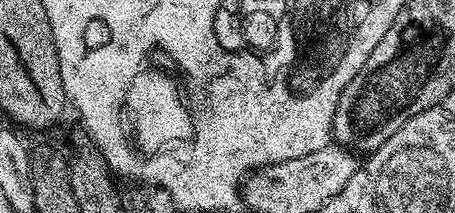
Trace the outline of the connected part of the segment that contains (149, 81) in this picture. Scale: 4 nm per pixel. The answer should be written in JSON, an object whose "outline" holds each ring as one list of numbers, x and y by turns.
{"outline":[[147,68,140,70,134,76,133,82,130,83,130,88,124,100,124,107,130,121,131,118,133,120,131,128,136,145,146,155,162,151,164,148,174,146,178,143,187,143,194,136,195,118,187,102,184,100,180,87,178,90,174,80,161,72,147,70]]}

